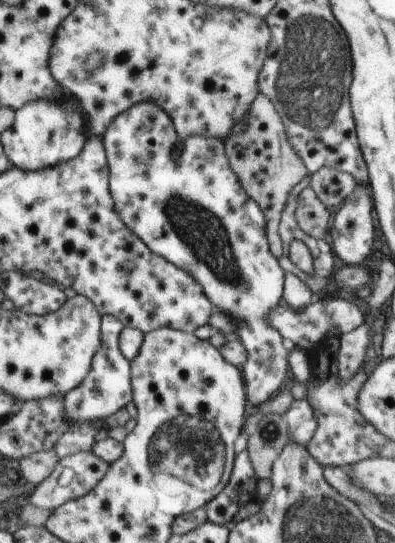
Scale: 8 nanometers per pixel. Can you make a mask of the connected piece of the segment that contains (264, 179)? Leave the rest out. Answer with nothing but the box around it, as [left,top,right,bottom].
[225,92,307,259]

